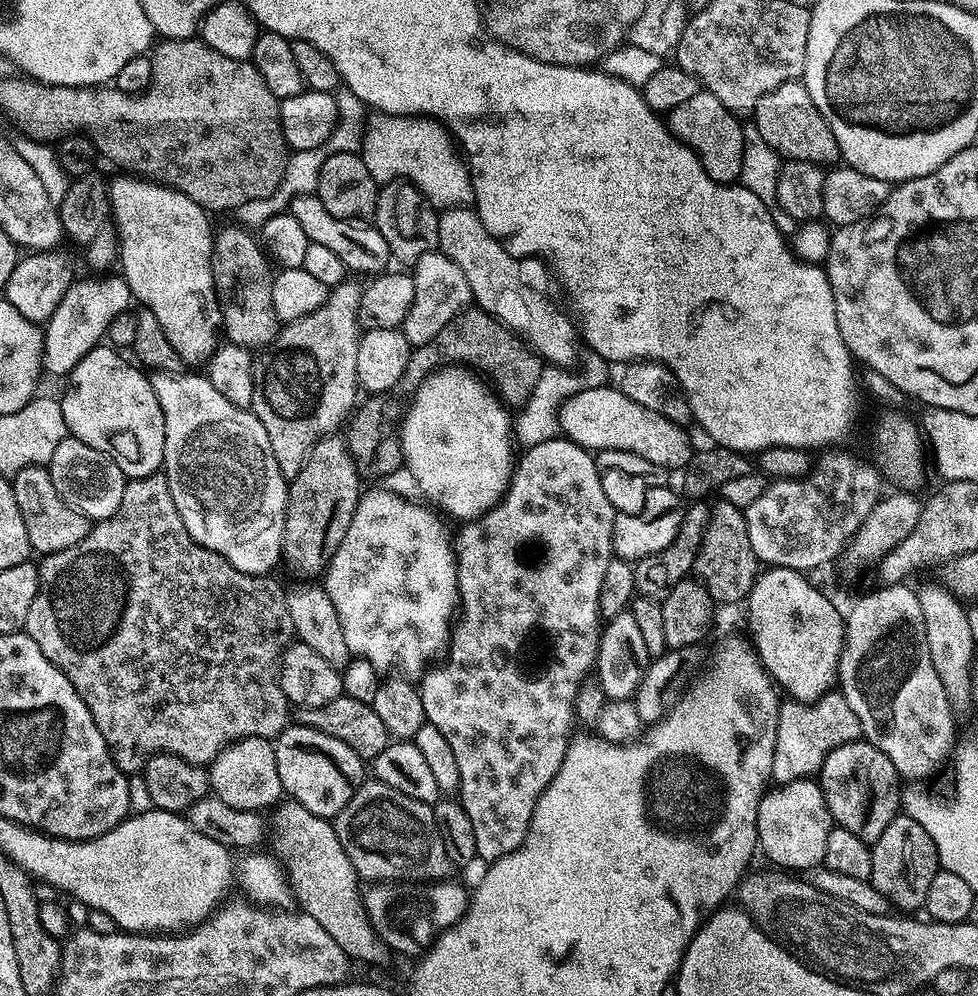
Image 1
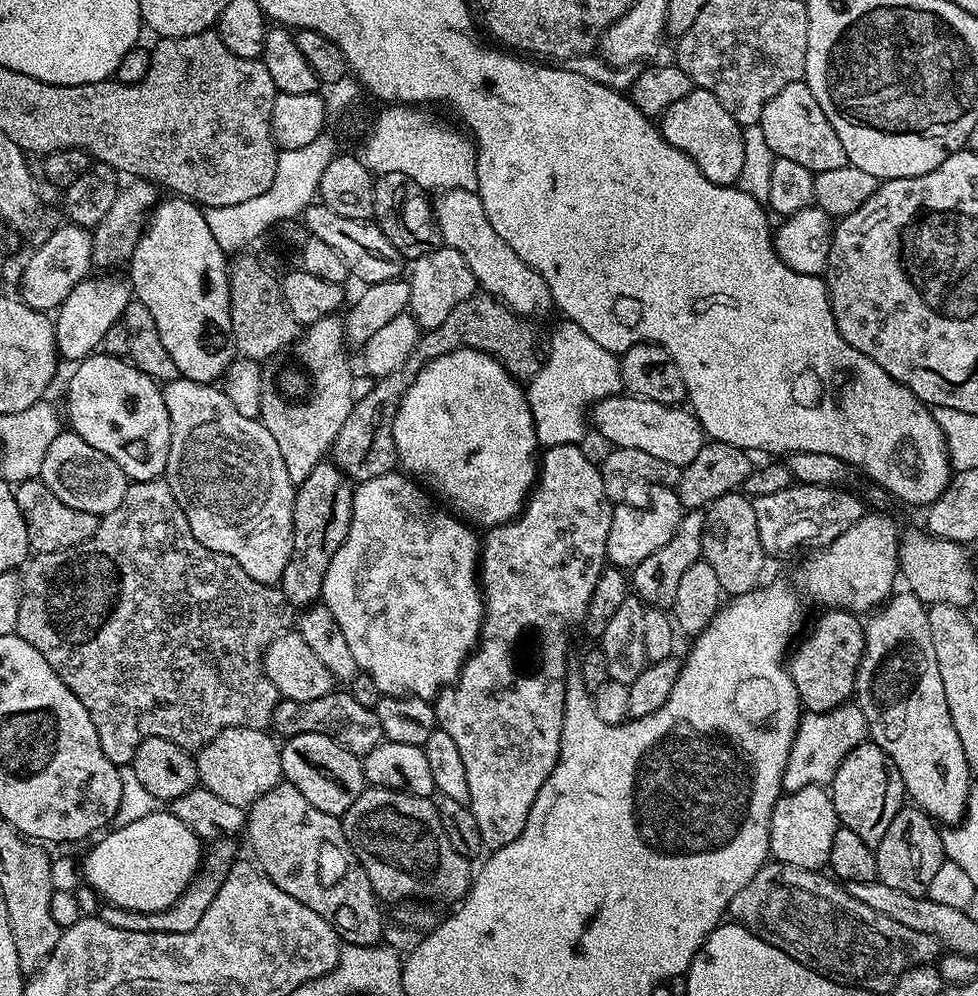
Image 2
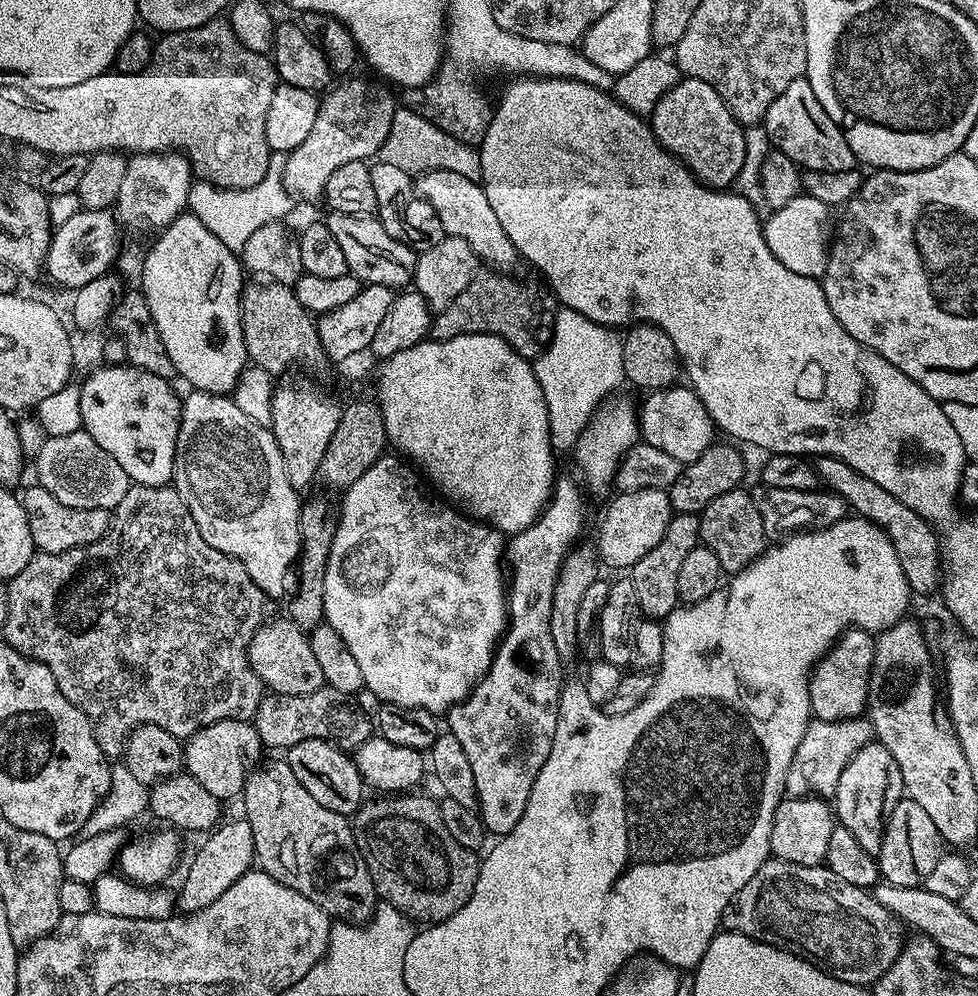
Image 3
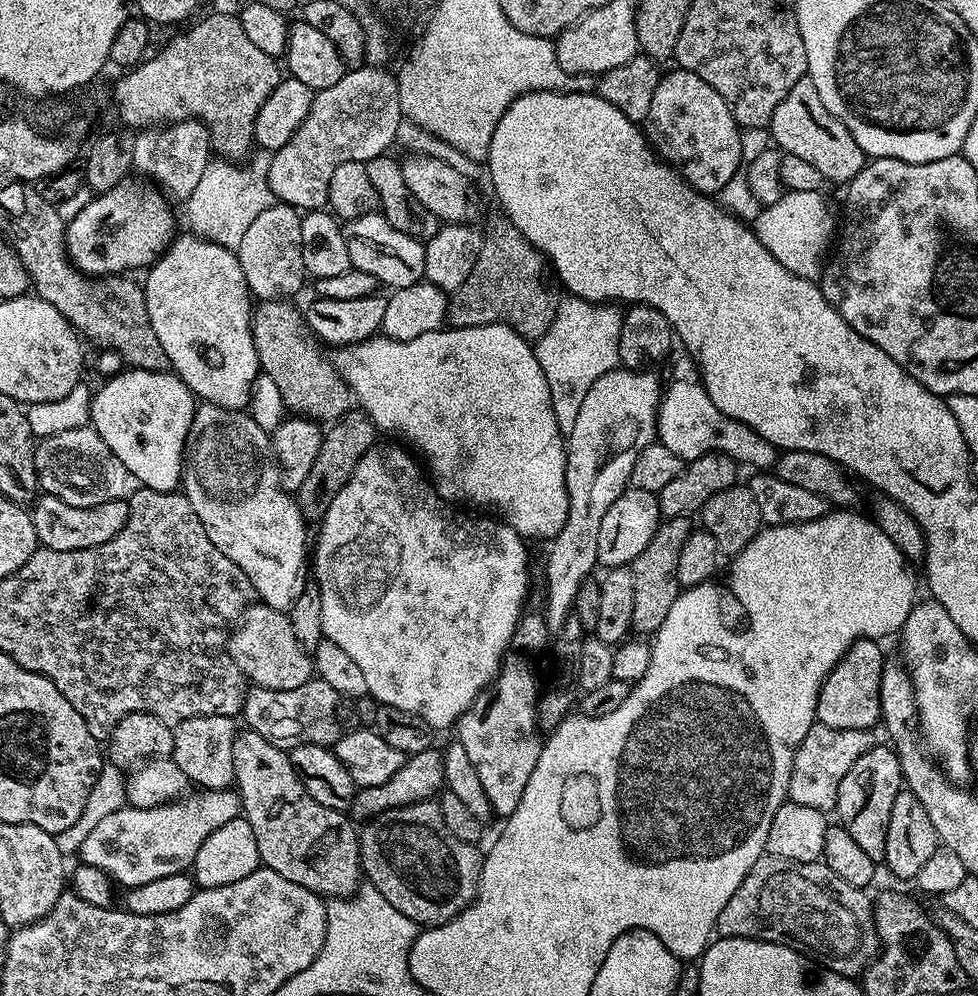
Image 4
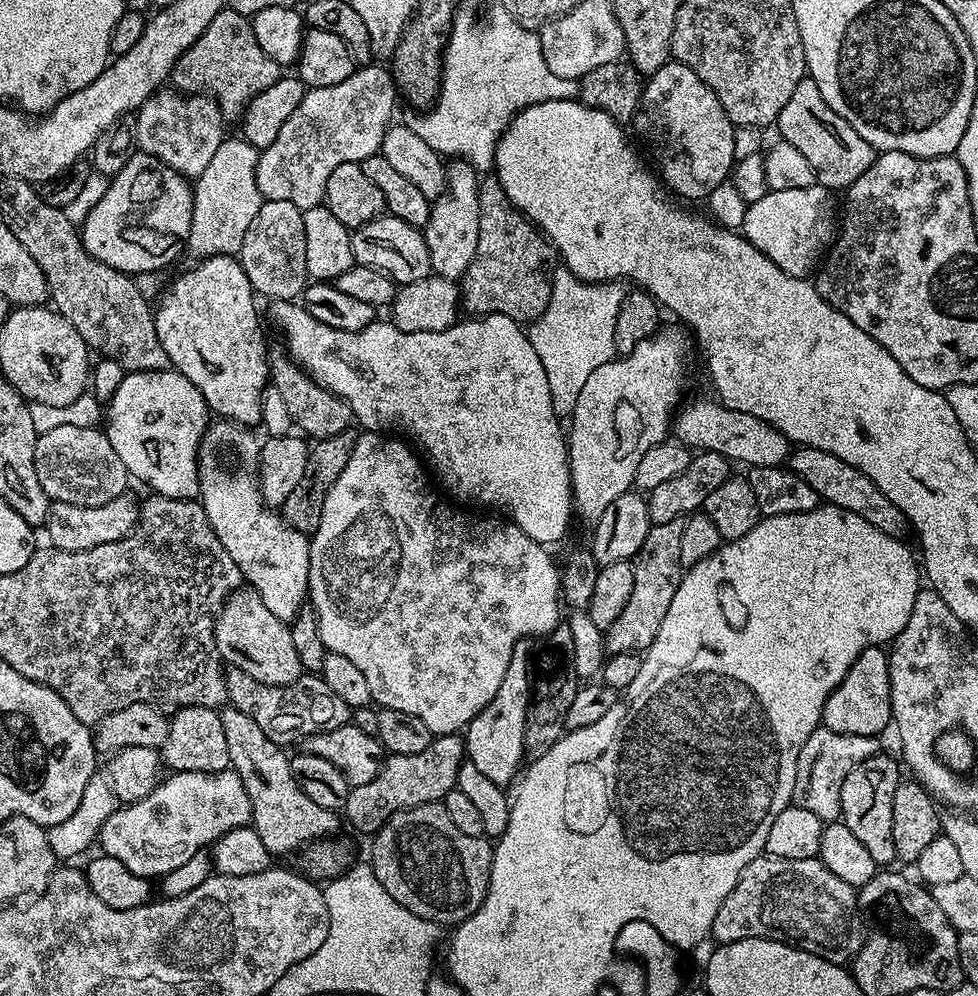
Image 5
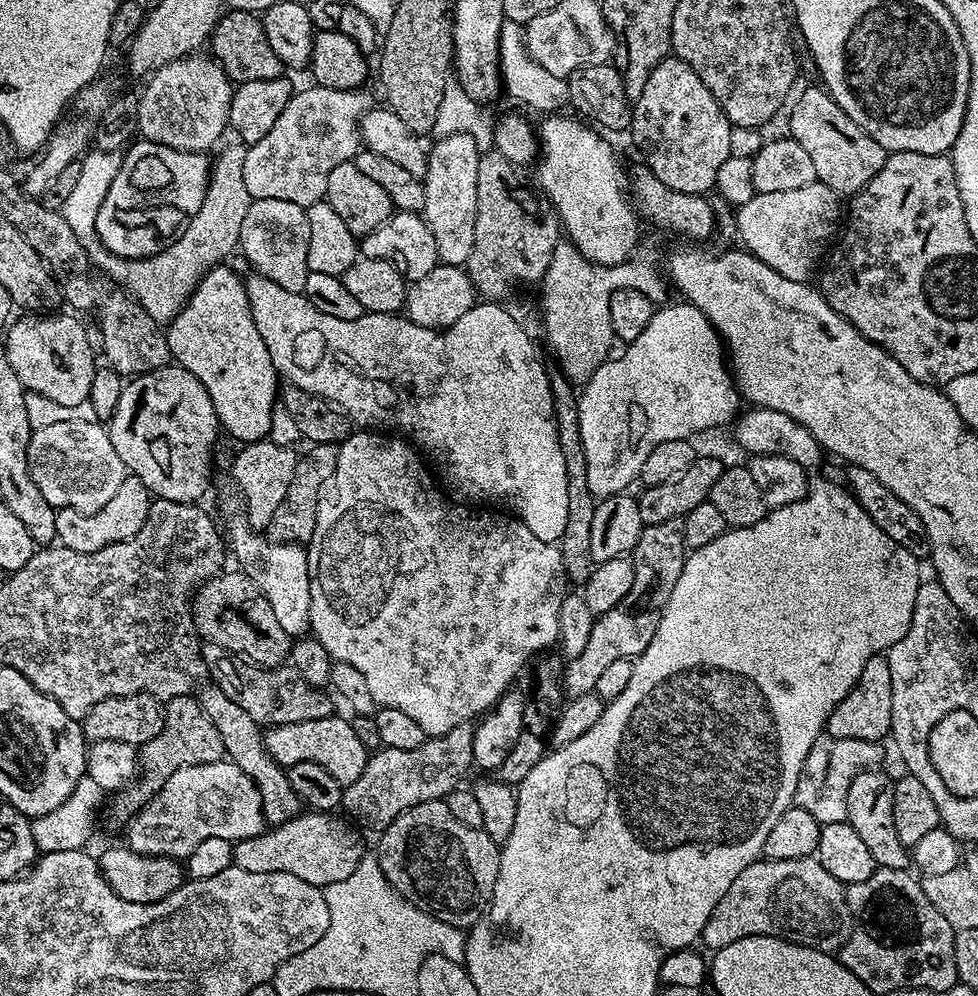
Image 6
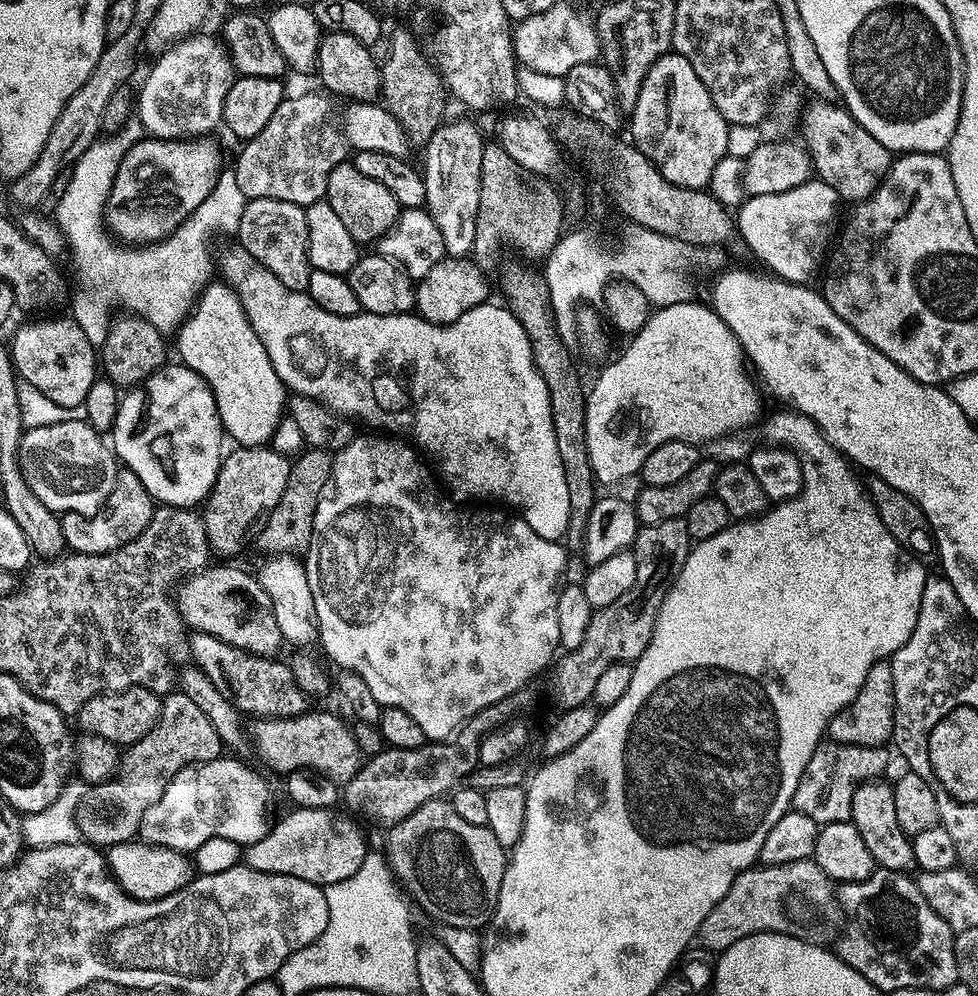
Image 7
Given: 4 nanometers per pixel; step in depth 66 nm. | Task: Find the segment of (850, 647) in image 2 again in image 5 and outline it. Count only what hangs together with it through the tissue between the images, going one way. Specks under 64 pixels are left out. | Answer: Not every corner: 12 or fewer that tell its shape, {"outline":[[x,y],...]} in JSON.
{"outline":[[867,648],[826,698],[821,725],[879,737],[892,724],[888,652]]}

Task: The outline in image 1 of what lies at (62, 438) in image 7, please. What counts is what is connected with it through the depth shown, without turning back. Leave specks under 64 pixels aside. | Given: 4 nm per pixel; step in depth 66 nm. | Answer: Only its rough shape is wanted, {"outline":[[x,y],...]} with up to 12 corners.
{"outline":[[69,434],[46,467],[54,490],[89,520],[118,510],[126,477]]}

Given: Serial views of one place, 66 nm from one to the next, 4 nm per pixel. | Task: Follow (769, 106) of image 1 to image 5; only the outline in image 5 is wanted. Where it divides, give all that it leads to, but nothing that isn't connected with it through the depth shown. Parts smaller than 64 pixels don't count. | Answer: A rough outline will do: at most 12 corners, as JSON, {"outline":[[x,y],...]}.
{"outline":[[811,78],[794,86],[775,127],[814,166],[847,190],[878,155],[826,106]]}

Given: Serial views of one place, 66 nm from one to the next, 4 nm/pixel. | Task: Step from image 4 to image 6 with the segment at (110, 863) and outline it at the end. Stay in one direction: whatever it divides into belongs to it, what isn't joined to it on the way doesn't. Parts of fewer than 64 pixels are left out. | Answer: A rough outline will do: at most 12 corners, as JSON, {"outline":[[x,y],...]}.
{"outline":[[232,761],[175,771],[126,844],[186,860],[208,838],[265,828],[261,794]]}

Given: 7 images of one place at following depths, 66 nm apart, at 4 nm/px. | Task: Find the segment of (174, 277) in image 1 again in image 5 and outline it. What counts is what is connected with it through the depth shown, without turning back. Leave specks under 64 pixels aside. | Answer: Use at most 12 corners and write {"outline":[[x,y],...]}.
{"outline":[[205,256],[155,305],[169,365],[217,417],[259,425],[257,293]]}

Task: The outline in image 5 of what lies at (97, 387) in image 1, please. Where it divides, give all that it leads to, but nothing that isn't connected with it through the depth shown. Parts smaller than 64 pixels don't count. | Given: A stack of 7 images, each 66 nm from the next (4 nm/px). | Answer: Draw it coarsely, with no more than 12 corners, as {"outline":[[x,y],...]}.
{"outline":[[129,372],[106,435],[129,477],[200,491],[210,423],[181,372]]}

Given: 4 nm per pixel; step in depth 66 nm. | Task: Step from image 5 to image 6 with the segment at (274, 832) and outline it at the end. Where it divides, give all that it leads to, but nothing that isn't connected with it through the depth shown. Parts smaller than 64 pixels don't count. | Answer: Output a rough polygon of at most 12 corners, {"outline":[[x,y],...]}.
{"outline":[[208,682],[198,696],[225,757],[258,788],[265,825],[302,801],[268,753],[261,725]]}

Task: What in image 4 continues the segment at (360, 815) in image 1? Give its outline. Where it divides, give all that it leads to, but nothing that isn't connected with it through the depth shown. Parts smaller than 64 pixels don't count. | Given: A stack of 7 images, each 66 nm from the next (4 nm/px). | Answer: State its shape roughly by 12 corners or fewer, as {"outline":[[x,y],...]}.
{"outline":[[436,802],[359,829],[367,883],[418,926],[476,899],[481,849]]}

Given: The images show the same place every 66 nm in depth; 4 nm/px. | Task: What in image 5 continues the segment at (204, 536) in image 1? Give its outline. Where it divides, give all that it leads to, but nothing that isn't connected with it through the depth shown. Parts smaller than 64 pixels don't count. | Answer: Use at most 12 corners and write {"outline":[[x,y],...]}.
{"outline":[[216,418],[198,499],[274,618],[305,607],[309,537],[260,493],[261,441]]}

